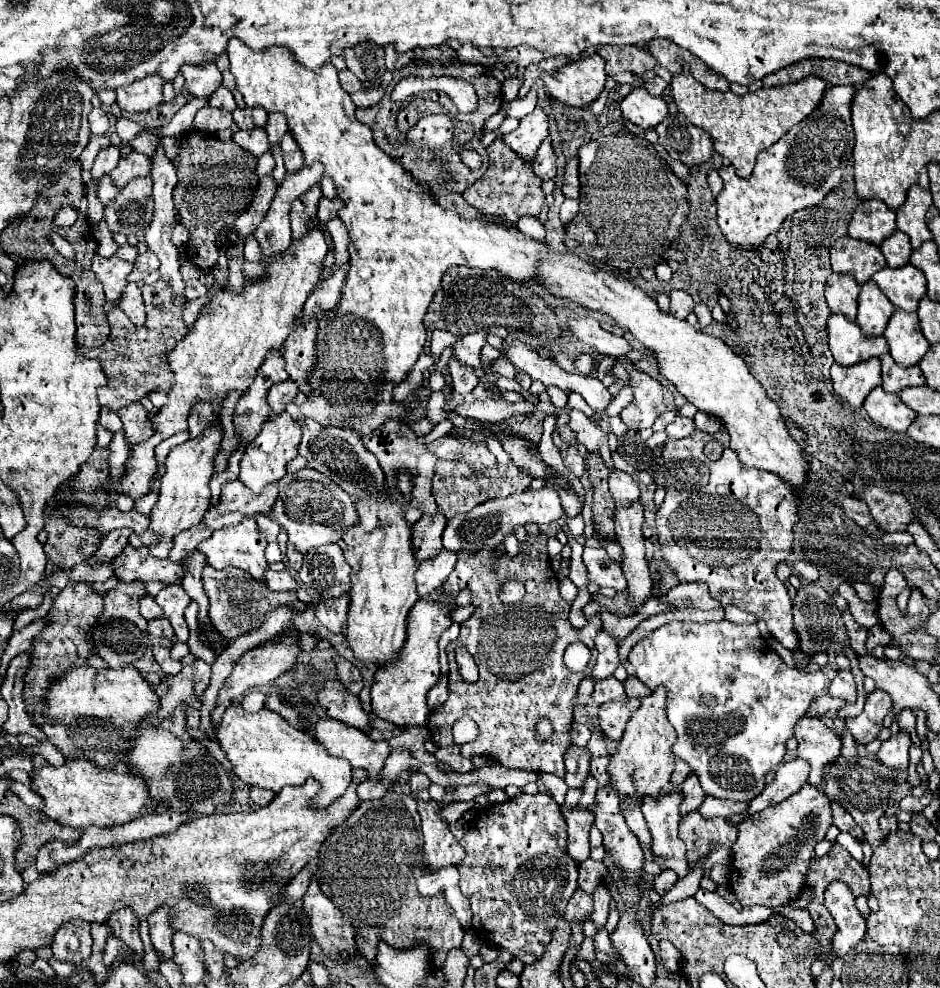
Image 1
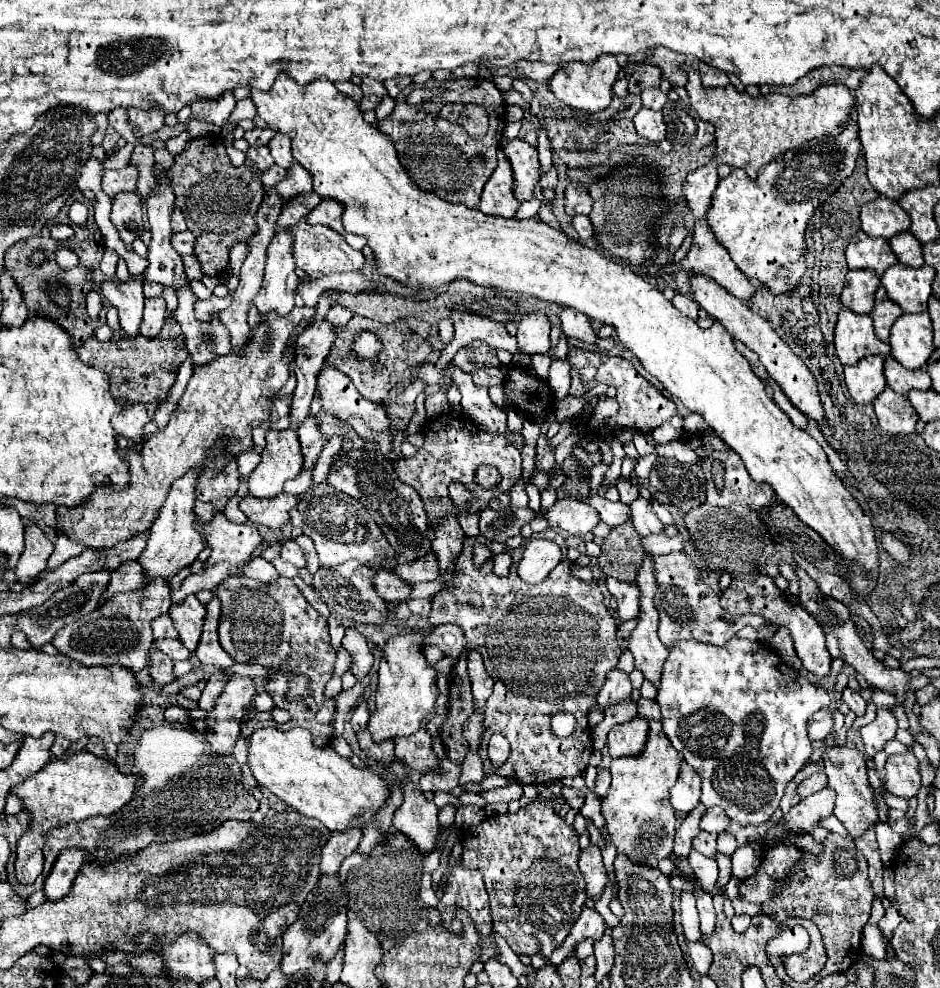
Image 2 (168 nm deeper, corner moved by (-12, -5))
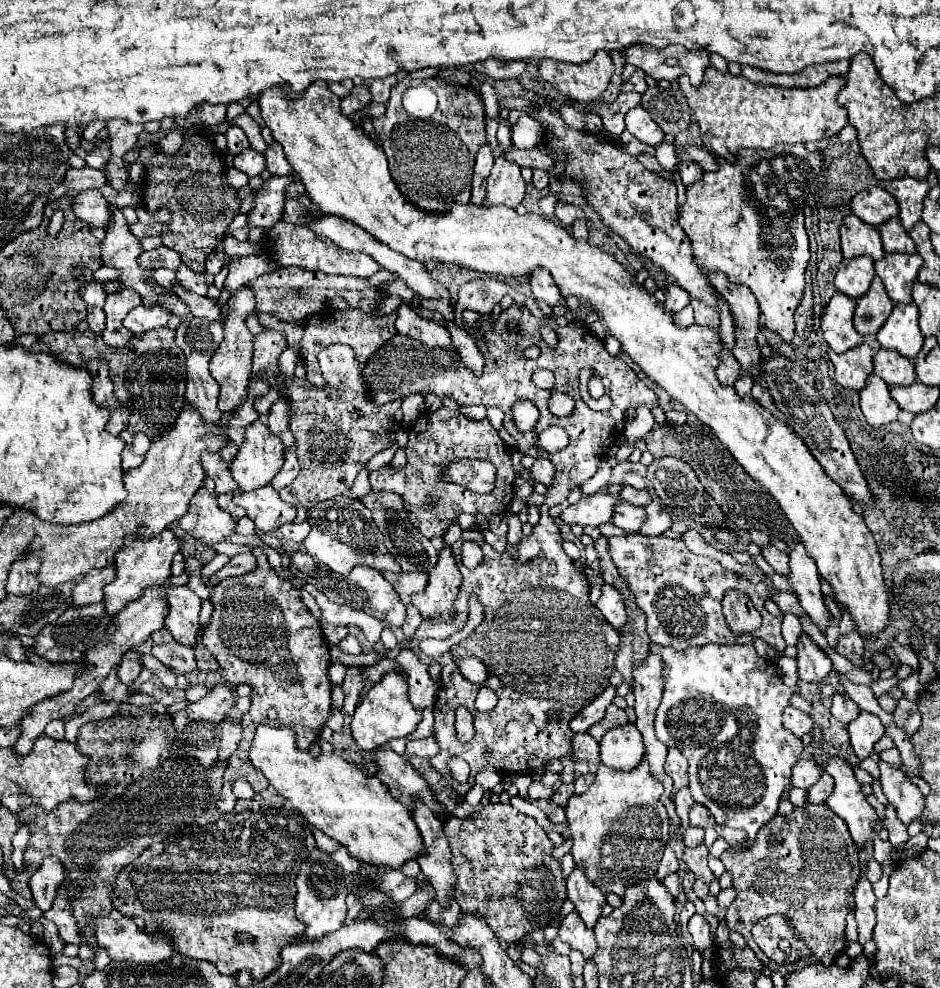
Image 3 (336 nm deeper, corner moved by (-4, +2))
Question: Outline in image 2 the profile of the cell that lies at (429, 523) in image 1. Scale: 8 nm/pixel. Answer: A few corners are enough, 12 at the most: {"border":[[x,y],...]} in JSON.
{"border":[[433,549],[399,567],[409,585],[433,581],[439,561]]}

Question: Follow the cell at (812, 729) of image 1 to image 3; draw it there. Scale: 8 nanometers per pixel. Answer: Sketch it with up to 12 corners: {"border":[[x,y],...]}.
{"border":[[843,758],[823,770],[835,780],[829,808],[847,822],[855,846],[873,840],[877,812]]}

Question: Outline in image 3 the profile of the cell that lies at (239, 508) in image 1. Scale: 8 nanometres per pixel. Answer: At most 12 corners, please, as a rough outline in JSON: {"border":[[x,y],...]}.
{"border":[[271,486],[237,492],[259,532],[293,522],[297,510]]}

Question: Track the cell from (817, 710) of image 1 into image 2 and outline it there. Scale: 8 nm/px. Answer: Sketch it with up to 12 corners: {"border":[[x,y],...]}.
{"border":[[821,709],[811,717],[809,739],[821,741],[833,731],[833,713]]}

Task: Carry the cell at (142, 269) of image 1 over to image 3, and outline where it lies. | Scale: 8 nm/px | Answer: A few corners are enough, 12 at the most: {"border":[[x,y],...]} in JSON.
{"border":[[183,286],[175,294],[209,322],[225,322],[215,300],[197,296]]}

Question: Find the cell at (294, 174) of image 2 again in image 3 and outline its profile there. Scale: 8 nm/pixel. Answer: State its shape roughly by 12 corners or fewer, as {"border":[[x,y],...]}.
{"border":[[273,176],[257,190],[247,228],[269,230],[281,220],[285,186]]}

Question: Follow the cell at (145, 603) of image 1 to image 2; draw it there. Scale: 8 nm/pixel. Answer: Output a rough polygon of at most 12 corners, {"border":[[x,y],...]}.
{"border":[[167,613],[153,619],[153,637],[177,637]]}

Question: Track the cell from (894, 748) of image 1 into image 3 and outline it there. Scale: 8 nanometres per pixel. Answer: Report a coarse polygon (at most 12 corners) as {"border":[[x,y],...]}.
{"border":[[879,762],[881,786],[897,818],[921,816],[923,794],[903,770]]}

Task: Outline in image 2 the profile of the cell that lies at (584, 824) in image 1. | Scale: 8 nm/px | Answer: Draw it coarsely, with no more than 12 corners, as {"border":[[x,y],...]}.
{"border":[[599,847],[579,853],[587,895],[599,899],[607,883]]}

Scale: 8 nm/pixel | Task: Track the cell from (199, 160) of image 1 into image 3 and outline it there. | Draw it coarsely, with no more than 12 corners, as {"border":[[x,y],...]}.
{"border":[[197,134],[145,146],[141,196],[195,272],[239,214],[221,156]]}

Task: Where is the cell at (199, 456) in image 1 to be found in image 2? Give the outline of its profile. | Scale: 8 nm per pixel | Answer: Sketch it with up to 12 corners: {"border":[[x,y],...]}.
{"border":[[199,471],[171,485],[147,547],[147,577],[169,581],[203,551]]}

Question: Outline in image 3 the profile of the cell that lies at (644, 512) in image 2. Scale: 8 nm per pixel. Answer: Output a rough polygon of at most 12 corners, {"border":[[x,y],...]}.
{"border":[[657,500],[645,506],[649,514],[641,534],[661,536],[671,528],[671,516]]}

